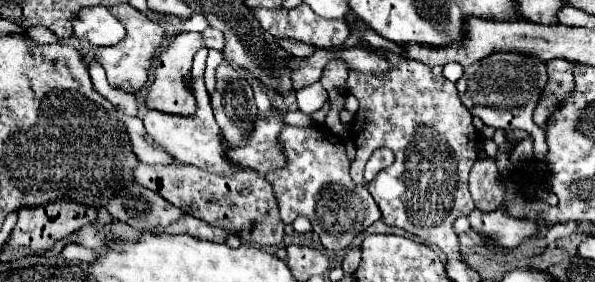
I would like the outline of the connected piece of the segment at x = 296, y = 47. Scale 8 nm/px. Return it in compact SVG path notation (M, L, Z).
M278 39L278 45L282 45L282 49L286 49L286 51L290 51L290 55L294 55L294 57L310 57L316 49L302 41L286 41L286 39Z

